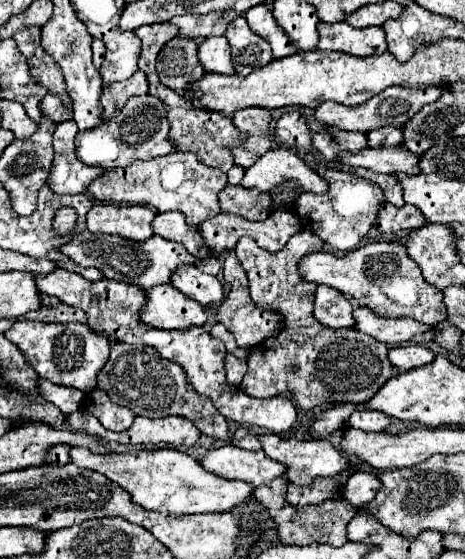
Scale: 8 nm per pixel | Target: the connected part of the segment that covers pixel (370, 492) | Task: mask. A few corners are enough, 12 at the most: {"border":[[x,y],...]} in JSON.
{"border":[[372,472],[352,474],[344,498],[360,508],[380,490]]}

